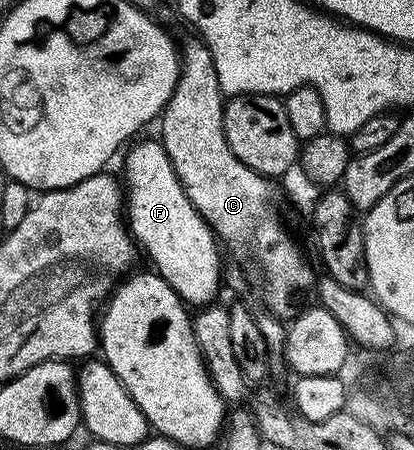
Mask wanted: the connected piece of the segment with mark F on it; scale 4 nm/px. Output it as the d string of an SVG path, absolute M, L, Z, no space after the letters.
M161 140L133 145L129 146L130 154L126 157L124 180L124 220L130 236L140 246L141 252L150 256L155 265L151 266L158 276L164 278L179 297L202 297L206 285L216 284L224 273L224 265L218 262L216 234L182 190L182 183Z

